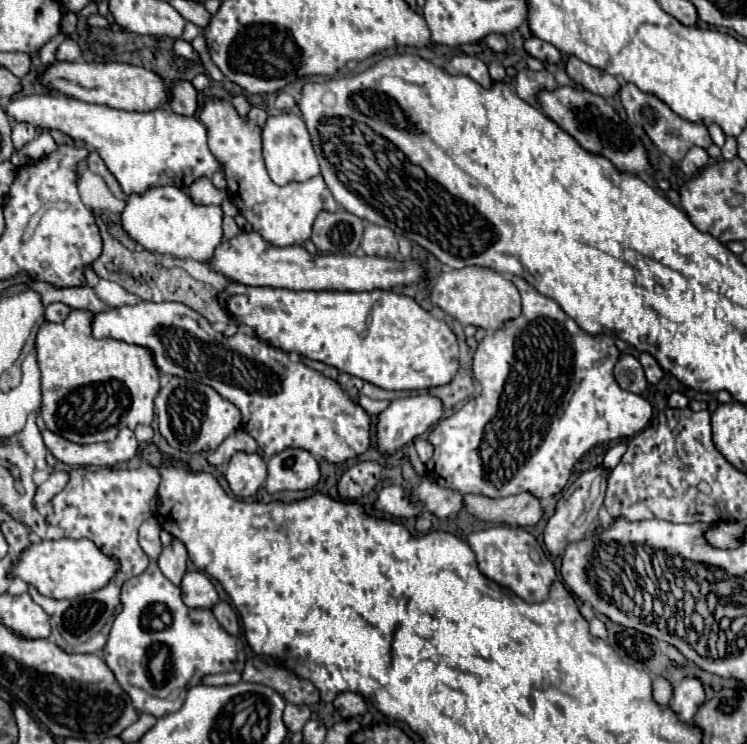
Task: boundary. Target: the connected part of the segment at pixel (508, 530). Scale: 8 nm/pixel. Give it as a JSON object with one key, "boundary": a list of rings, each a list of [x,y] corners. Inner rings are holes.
{"boundary":[[[494,526],[488,530],[472,532],[468,536],[468,546],[474,550],[478,568],[482,574],[486,574],[486,578],[516,592],[526,602],[544,602],[548,598],[550,586],[556,580],[556,568],[538,540],[524,528]]]}

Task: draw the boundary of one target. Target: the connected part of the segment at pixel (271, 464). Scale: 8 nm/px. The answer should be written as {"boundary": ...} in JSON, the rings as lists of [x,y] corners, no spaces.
{"boundary":[[[286,448],[268,460],[266,490],[308,490],[320,480],[318,460],[302,448]]]}

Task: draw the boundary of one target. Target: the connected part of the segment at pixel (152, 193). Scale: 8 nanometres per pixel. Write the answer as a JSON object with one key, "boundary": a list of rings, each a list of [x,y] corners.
{"boundary":[[[152,186],[144,194],[130,194],[120,218],[122,228],[134,242],[158,254],[208,262],[214,248],[222,242],[222,208],[196,206],[190,196],[176,186]]]}

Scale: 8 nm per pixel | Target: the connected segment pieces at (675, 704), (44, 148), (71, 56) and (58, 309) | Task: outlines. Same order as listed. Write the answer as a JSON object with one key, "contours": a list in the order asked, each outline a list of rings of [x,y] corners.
{"contours":[[[[690,676],[674,688],[674,694],[670,700],[670,710],[676,712],[680,722],[690,722],[690,718],[694,718],[694,714],[698,712],[700,702],[704,702],[702,682],[698,678]]],[[[42,132],[36,140],[32,140],[28,146],[24,146],[20,152],[14,152],[12,156],[12,164],[18,168],[20,164],[24,164],[28,158],[40,160],[44,156],[48,156],[52,150],[56,150],[56,142],[50,136],[50,132]]],[[[66,38],[66,40],[58,46],[56,58],[58,58],[58,60],[80,60],[80,58],[82,58],[82,50],[80,50],[78,42]]],[[[54,302],[46,308],[46,320],[48,322],[62,322],[66,316],[70,313],[70,308],[66,304],[60,304],[60,302]]]]}

